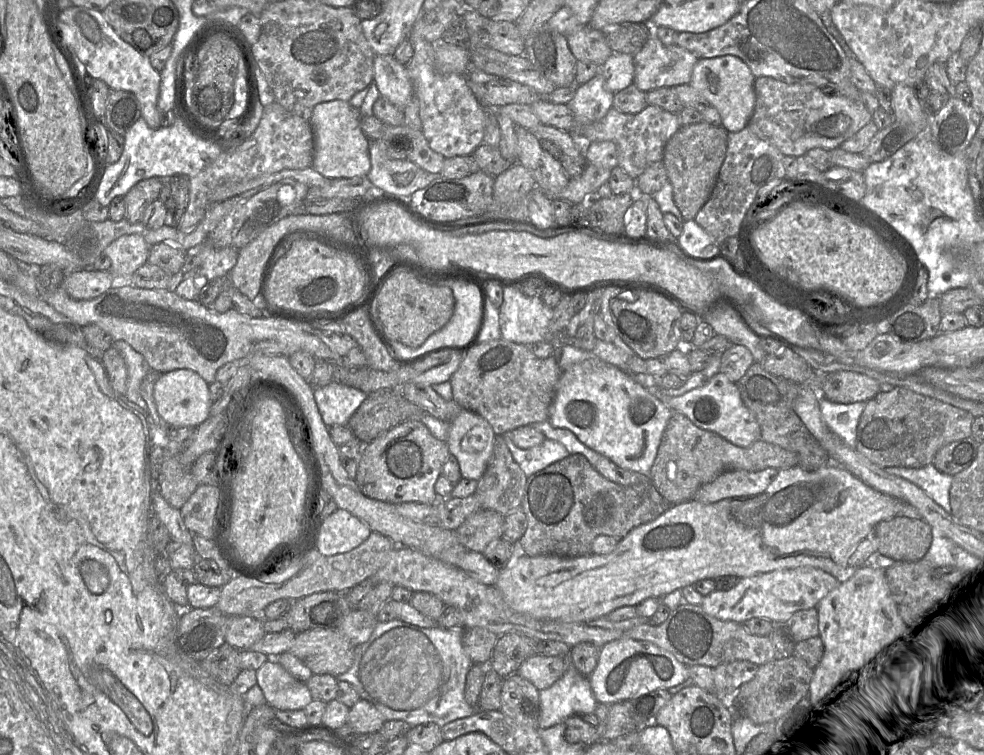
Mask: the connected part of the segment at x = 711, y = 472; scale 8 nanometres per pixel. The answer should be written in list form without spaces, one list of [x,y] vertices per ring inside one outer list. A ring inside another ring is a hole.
[[[672,412],[649,477],[659,494],[670,505],[676,505],[693,500],[703,485],[712,482],[726,470],[780,470],[797,465],[797,454],[777,444],[760,439],[749,447],[739,447],[714,432],[697,427],[684,414]]]

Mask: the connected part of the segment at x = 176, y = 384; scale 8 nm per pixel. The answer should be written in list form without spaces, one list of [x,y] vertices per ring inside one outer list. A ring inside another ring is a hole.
[[[177,369],[160,375],[154,385],[153,397],[159,415],[170,428],[198,427],[208,418],[212,406],[209,384],[189,369]]]

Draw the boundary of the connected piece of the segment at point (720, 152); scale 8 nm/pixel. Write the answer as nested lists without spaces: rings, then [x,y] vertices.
[[[704,122],[683,126],[669,139],[663,164],[673,188],[673,200],[684,221],[693,220],[709,199],[725,159],[728,131]]]

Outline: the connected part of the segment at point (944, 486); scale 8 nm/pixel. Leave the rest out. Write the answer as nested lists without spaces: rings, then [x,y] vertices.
[[[932,463],[922,468],[886,467],[884,470],[915,484],[948,514],[951,513],[950,488],[953,476],[940,472]]]

